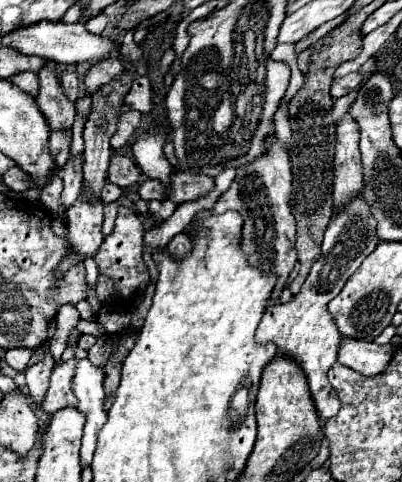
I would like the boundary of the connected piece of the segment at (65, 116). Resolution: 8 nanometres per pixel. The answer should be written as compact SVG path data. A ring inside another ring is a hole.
M47 64L47 68L43 68L43 72L39 72L37 76L39 76L37 104L45 114L49 126L53 130L59 130L59 128L71 130L71 124L75 120L75 104L67 100L59 84L59 76L55 76L55 68Z

